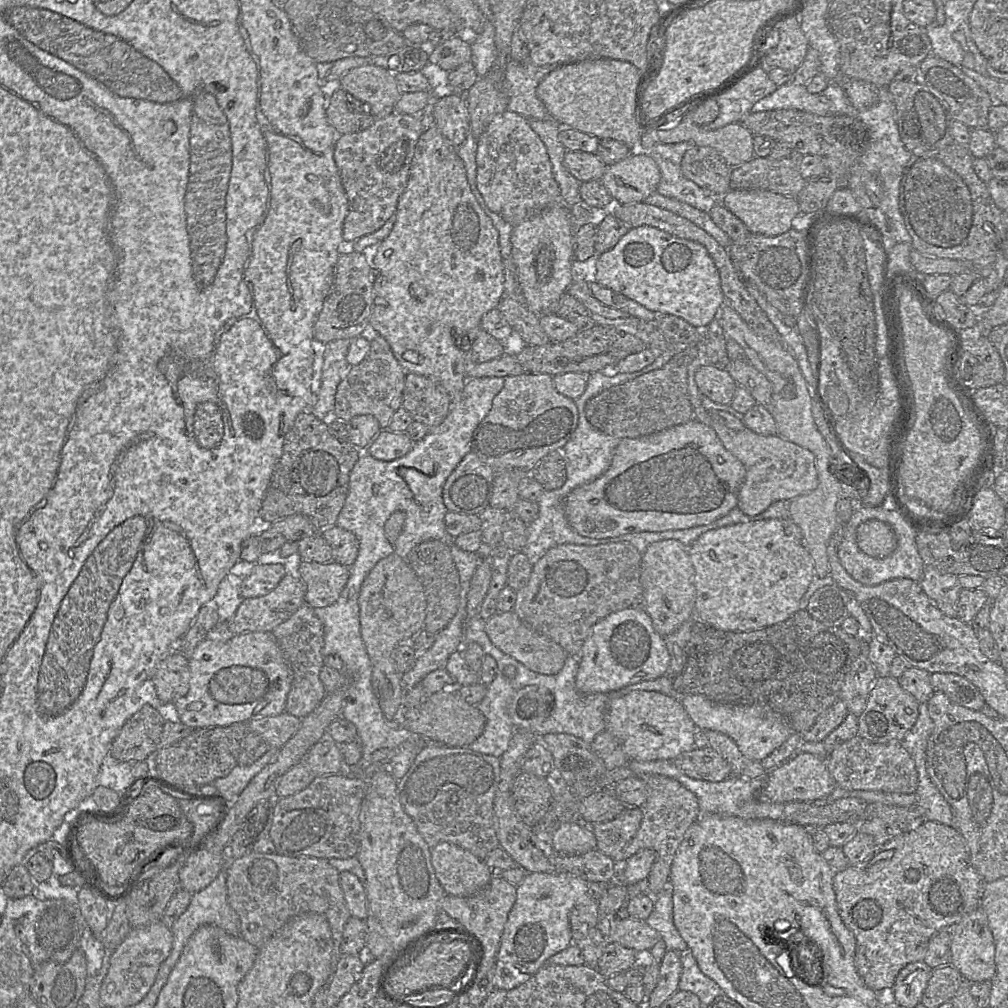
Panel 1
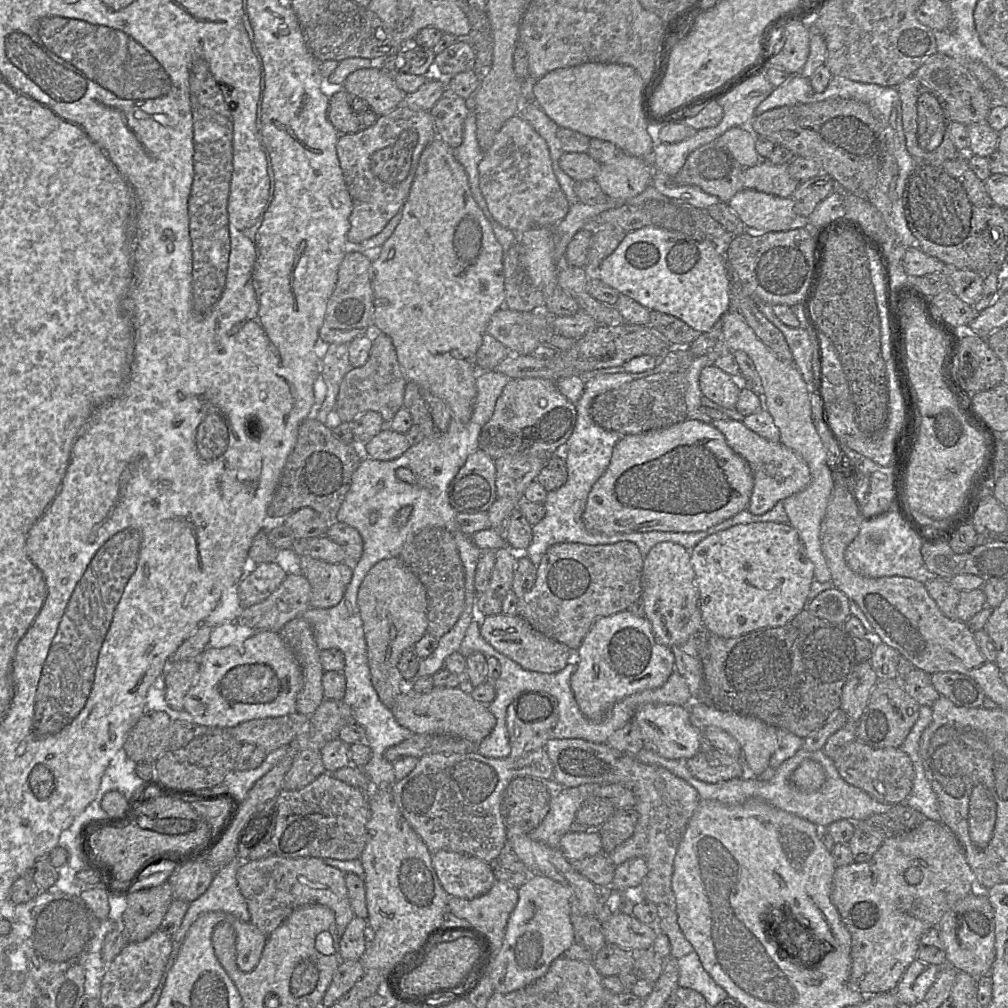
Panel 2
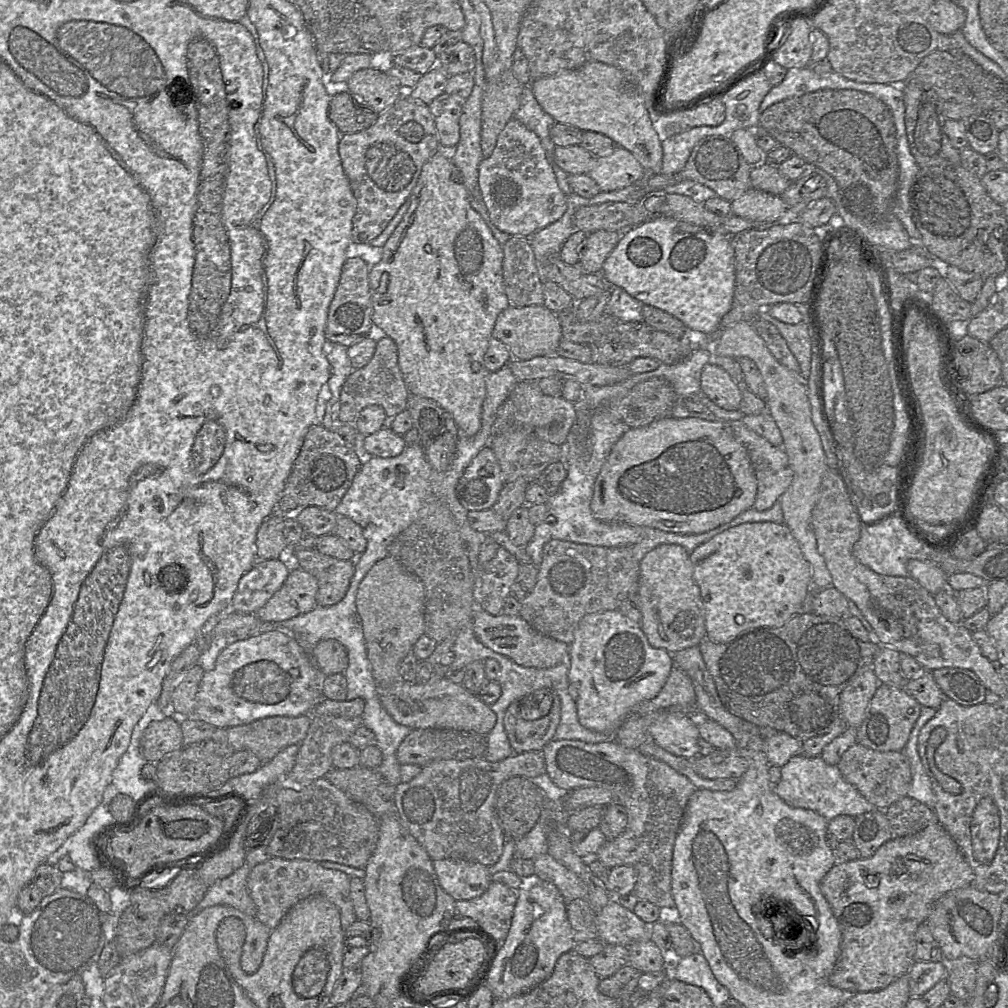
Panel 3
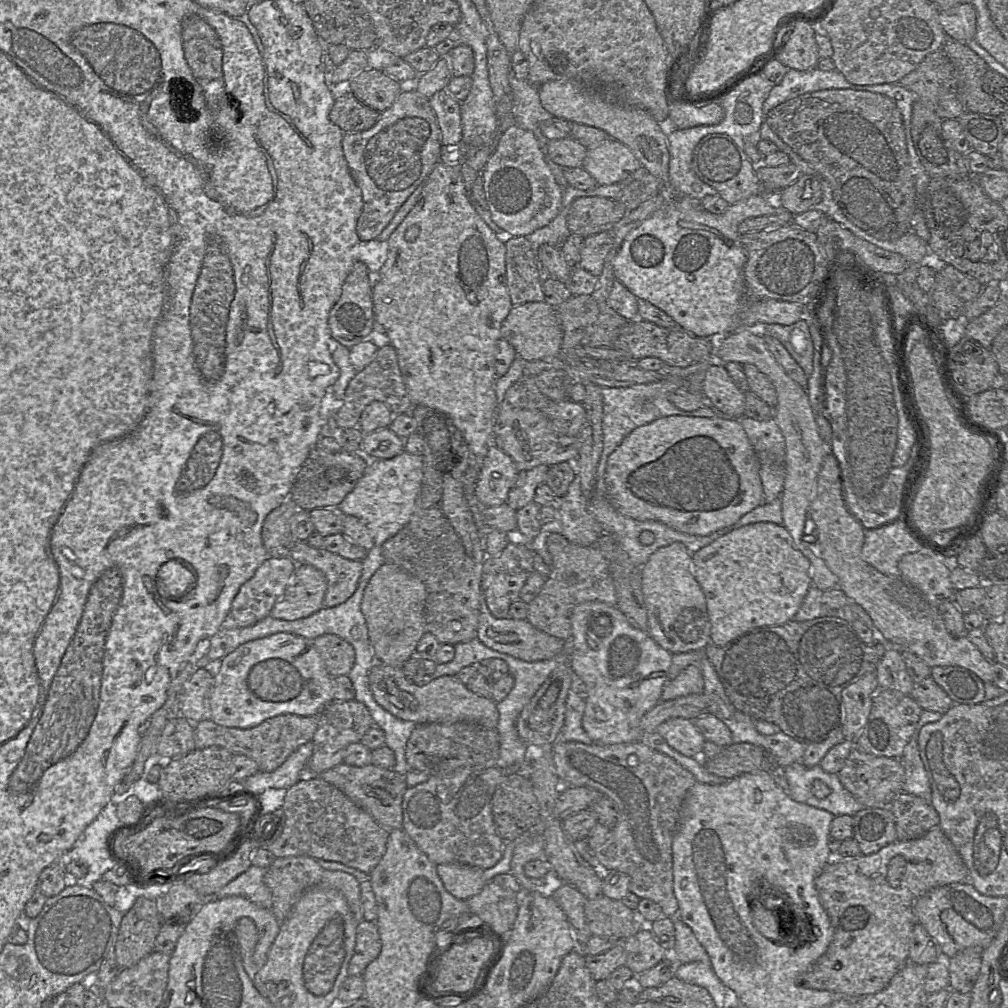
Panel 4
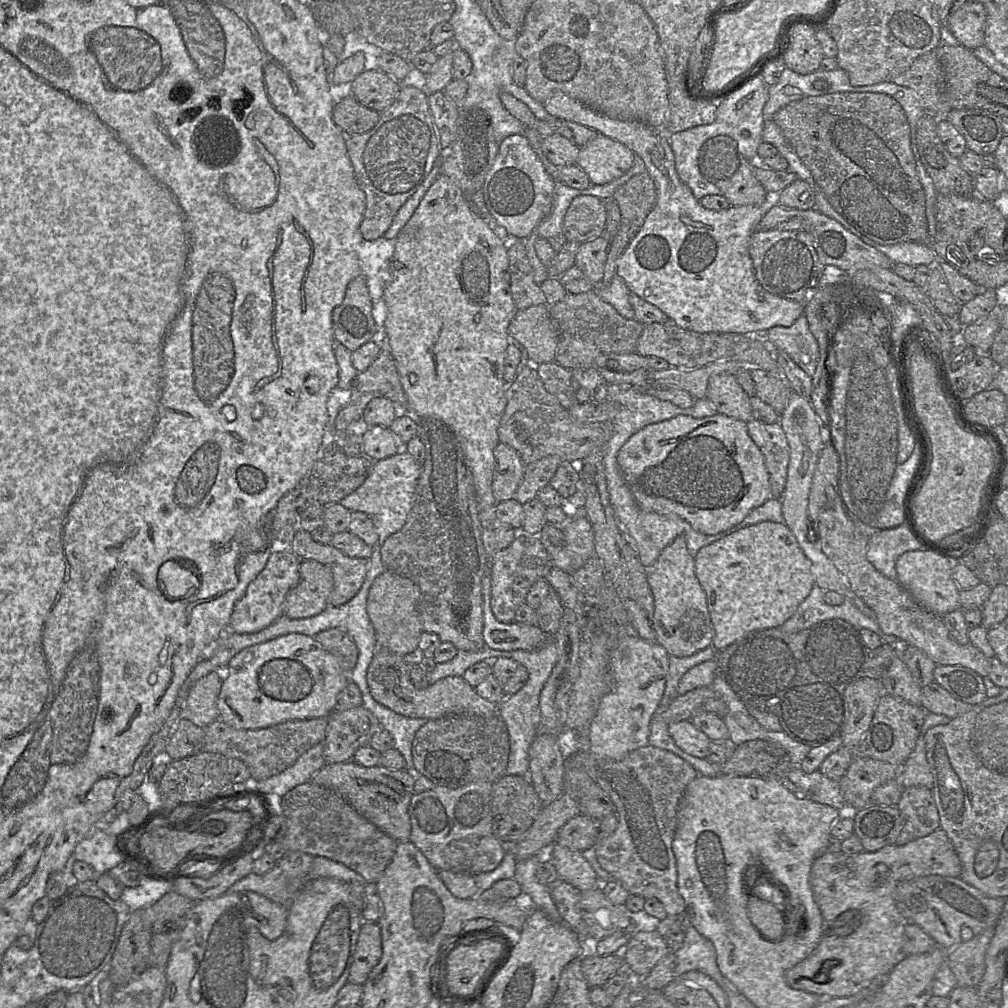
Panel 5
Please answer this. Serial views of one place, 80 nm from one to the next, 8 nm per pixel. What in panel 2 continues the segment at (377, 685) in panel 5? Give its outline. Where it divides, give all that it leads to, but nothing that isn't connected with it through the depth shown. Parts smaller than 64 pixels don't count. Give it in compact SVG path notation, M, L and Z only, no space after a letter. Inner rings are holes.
M467 686L455 688L436 687L427 693L405 690L390 708L397 722L414 734L441 734L466 739L479 744L490 734L496 724L488 706L475 700Z

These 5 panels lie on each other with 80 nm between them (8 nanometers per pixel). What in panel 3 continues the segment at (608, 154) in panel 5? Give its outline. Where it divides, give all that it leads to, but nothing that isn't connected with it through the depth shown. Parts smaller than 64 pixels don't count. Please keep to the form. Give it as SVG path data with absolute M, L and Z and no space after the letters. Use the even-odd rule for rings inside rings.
M616 147L608 156L593 158L592 170L588 173L600 188L600 192L612 192L628 187L641 179L648 180L648 173L636 158L622 147Z

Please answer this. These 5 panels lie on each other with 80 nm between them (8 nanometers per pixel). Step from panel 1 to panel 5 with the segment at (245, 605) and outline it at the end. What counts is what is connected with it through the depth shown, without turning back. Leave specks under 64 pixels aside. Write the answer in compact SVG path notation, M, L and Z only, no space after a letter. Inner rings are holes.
M301 560L298 584L286 595L282 615L291 619L307 618L328 607L334 586L331 570L315 560Z

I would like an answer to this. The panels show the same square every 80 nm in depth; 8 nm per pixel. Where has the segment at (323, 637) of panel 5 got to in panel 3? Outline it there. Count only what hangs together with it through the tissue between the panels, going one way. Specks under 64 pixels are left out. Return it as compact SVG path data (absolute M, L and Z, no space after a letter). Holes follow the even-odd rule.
M334 639L322 640L316 644L312 651L312 659L326 676L344 673L349 662L345 646Z

